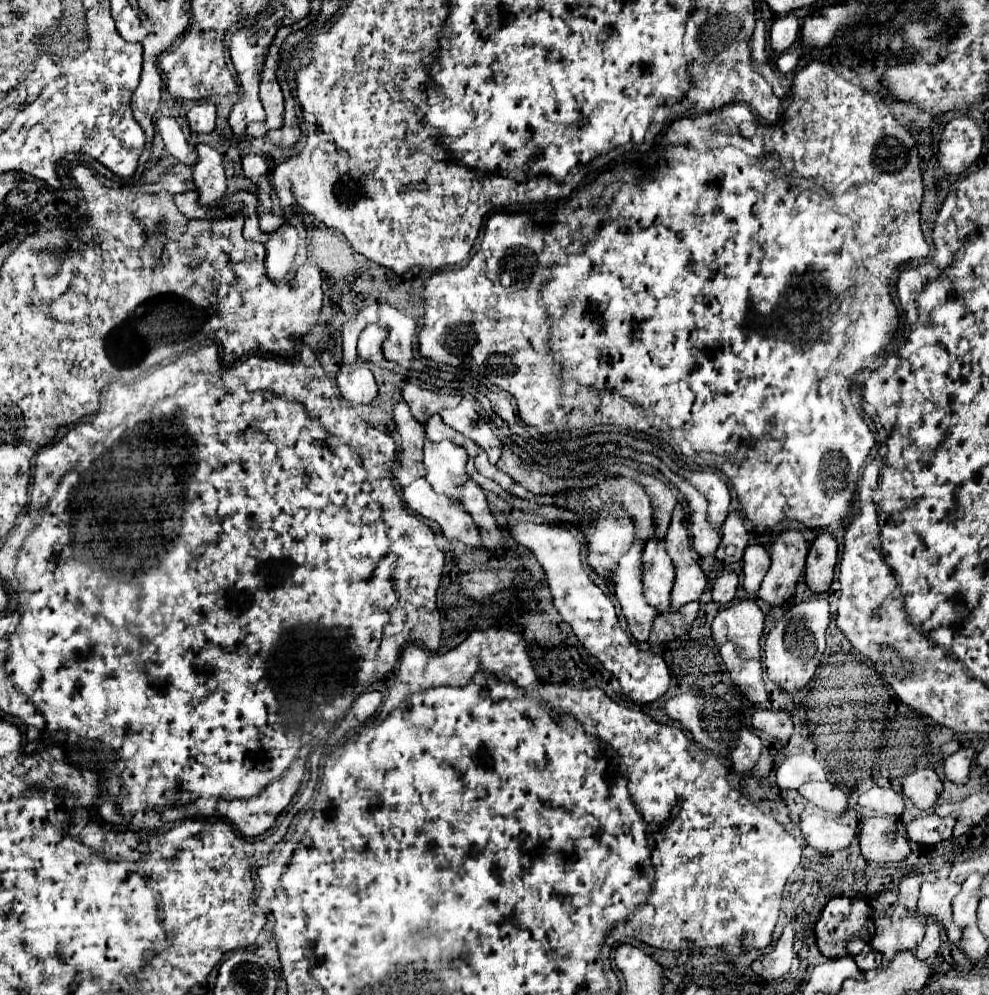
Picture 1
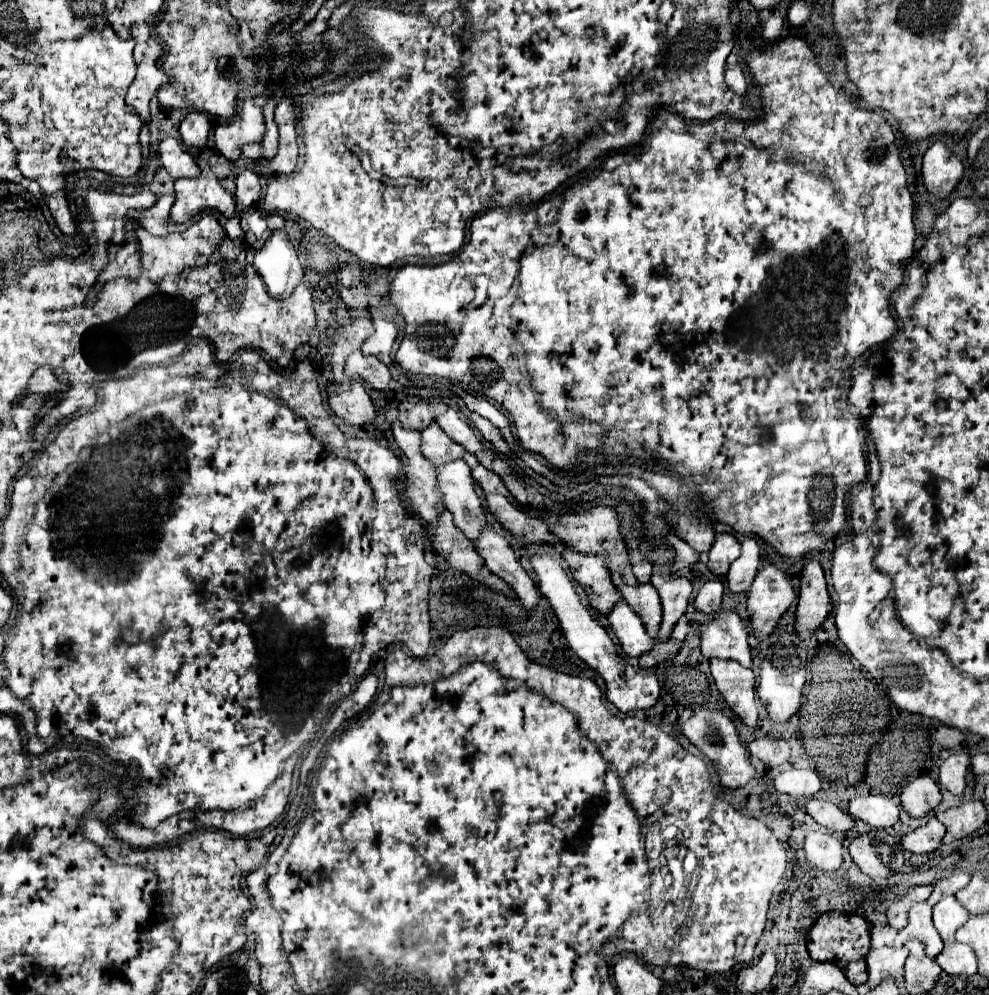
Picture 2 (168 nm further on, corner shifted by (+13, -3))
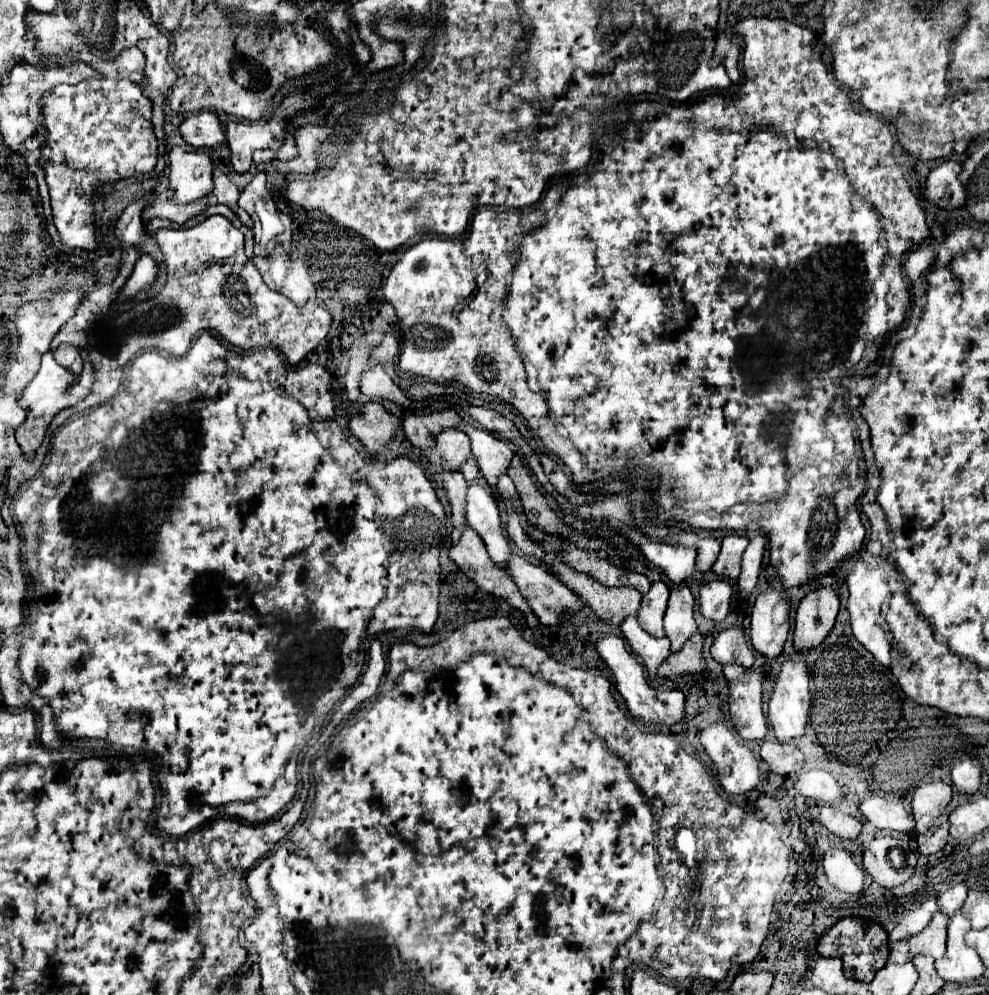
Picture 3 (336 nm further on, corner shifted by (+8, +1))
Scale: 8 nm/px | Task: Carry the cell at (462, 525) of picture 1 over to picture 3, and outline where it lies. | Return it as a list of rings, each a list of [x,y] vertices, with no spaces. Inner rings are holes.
[[[466,528],[466,530],[464,530],[464,534],[462,534],[460,542],[448,550],[448,556],[450,556],[456,564],[458,564],[458,568],[466,574],[466,578],[468,578],[468,580],[472,580],[472,582],[474,582],[480,590],[484,590],[484,592],[488,592],[488,594],[494,594],[494,596],[498,596],[498,598],[506,600],[508,604],[512,604],[514,608],[518,608],[520,612],[524,612],[524,616],[526,616],[526,620],[528,620],[528,626],[530,626],[530,628],[538,628],[538,626],[540,626],[538,618],[532,614],[530,606],[526,604],[524,596],[520,594],[520,590],[518,590],[518,586],[514,584],[514,580],[510,578],[510,574],[508,574],[508,572],[504,572],[502,568],[498,568],[498,566],[490,560],[488,552],[486,552],[486,546],[482,544],[482,538],[480,538],[480,536],[478,536],[472,528]]]

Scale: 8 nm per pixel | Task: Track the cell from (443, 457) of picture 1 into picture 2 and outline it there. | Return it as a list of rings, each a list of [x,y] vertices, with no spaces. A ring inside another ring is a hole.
[[[449,460],[435,466],[437,490],[443,496],[445,508],[453,514],[453,522],[463,534],[475,542],[483,530],[485,514],[479,496],[473,488],[471,470],[463,460]]]

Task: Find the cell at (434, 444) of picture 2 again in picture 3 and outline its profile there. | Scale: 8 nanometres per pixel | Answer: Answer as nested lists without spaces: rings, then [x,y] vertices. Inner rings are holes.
[[[448,428],[436,436],[438,456],[442,456],[442,464],[450,468],[450,472],[462,472],[466,480],[474,480],[478,476],[478,464],[470,450],[470,438],[454,428]]]

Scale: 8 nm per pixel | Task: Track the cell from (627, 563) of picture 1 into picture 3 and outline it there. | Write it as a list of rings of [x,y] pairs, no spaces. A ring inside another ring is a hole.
[[[628,616],[622,622],[622,634],[626,636],[630,648],[634,654],[638,654],[644,660],[644,666],[650,674],[650,678],[656,678],[658,664],[670,656],[670,640],[666,638],[654,638],[648,632],[644,632],[636,620],[636,616]]]

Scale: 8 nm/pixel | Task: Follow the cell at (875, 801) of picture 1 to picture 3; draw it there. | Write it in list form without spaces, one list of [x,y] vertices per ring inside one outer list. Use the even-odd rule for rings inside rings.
[[[872,796],[860,804],[860,812],[872,826],[876,826],[880,830],[890,830],[890,832],[900,832],[900,834],[916,834],[914,818],[898,802]]]

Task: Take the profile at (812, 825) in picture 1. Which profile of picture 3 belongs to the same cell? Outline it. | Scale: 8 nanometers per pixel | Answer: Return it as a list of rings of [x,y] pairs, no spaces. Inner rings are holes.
[[[830,848],[824,854],[824,870],[828,882],[848,894],[860,894],[864,888],[864,870],[856,866],[852,856],[840,848]]]

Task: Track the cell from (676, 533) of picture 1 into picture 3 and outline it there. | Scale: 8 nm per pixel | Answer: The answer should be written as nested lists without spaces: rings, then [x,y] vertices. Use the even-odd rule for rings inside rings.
[[[672,586],[664,614],[664,630],[672,642],[672,652],[680,652],[682,644],[698,632],[694,622],[694,596],[688,586]]]

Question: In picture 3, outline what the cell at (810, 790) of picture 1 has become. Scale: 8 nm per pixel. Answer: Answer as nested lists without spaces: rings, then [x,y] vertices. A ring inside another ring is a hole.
[[[824,806],[820,812],[820,822],[836,836],[844,838],[844,840],[856,840],[860,836],[862,830],[862,822],[854,816],[848,816],[844,812],[840,812],[834,806]]]

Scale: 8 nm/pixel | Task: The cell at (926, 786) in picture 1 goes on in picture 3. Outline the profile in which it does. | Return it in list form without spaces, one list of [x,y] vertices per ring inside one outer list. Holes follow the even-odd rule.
[[[940,780],[922,784],[914,792],[912,816],[916,820],[918,834],[926,834],[934,826],[936,818],[946,810],[950,800],[952,800],[952,788]]]

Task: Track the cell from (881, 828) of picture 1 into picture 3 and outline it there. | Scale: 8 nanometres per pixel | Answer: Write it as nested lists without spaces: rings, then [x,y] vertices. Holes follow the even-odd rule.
[[[880,836],[870,842],[864,852],[864,870],[878,882],[882,888],[896,888],[904,884],[916,870],[916,852],[910,848],[908,838],[894,838],[894,836]]]

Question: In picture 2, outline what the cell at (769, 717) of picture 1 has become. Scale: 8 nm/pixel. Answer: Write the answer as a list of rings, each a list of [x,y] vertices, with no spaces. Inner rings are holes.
[[[757,736],[757,738],[749,740],[747,750],[751,756],[757,756],[767,766],[783,764],[791,754],[789,744],[783,738],[769,738],[769,736]]]

